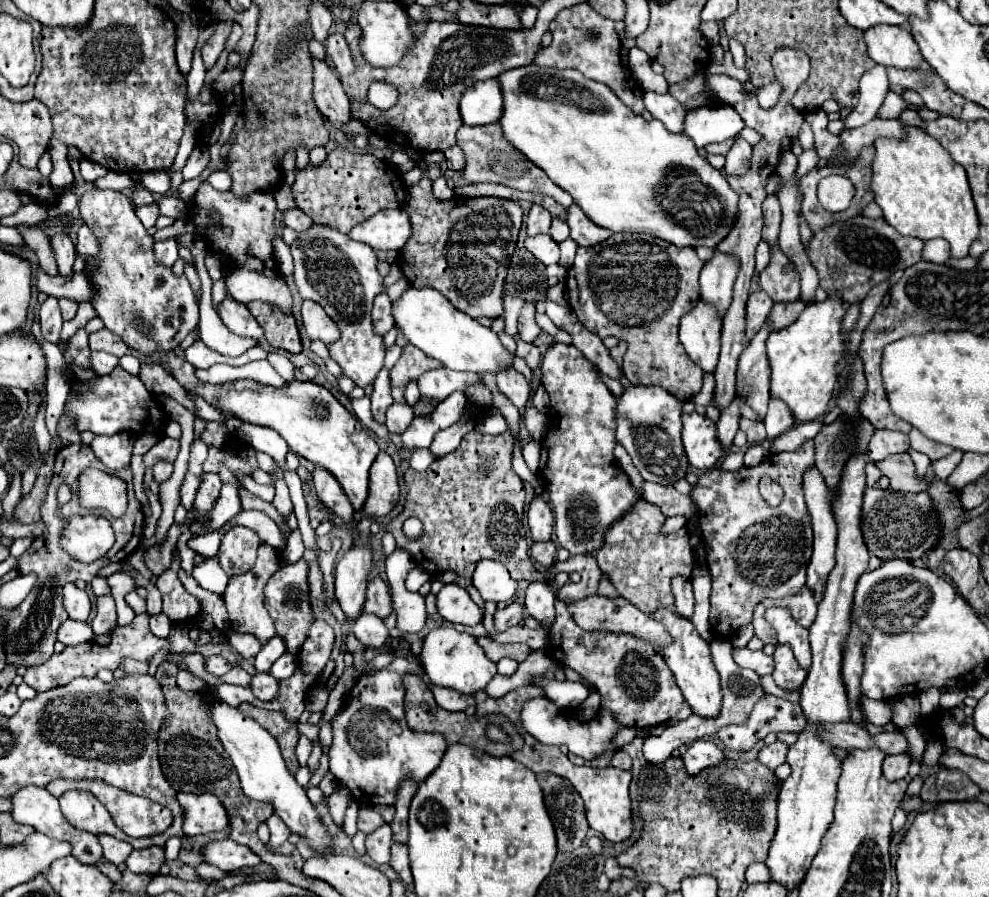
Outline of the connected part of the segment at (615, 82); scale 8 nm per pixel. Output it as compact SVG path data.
M580 3L570 9L562 9L550 23L550 33L554 41L548 49L536 55L534 61L538 65L554 69L576 69L584 77L608 85L634 113L644 111L642 93L634 77L630 77L630 69L622 63L622 53L628 53L628 49L634 47L634 39L626 37L624 21L612 21L608 17L602 17L588 3Z

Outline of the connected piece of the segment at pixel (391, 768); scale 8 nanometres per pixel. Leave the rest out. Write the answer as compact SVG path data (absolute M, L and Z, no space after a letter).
M396 657L388 667L378 671L376 675L362 675L348 695L348 703L342 713L332 721L334 741L330 747L330 771L332 775L350 789L352 797L360 805L394 805L396 793L404 779L412 779L418 785L428 779L428 775L440 765L440 759L446 751L446 739L432 733L410 733L410 727L404 719L404 675L422 677L424 669L416 661L408 661Z

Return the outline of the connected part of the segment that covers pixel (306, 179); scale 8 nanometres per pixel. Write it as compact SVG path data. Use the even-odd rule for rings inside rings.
M334 149L322 167L308 165L296 173L292 193L300 211L304 211L314 223L328 225L340 233L348 233L354 225L370 219L382 209L396 209L404 205L404 185L400 177L392 175L384 161L370 153L352 153L346 149Z

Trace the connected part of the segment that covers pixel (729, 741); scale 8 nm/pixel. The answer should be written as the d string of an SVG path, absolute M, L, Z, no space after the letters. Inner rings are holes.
M764 695L758 699L758 703L754 705L752 713L748 715L748 719L742 723L742 725L728 725L728 727L722 727L716 735L718 739L732 751L750 751L760 739L764 739L768 733L802 733L808 729L808 723L806 723L806 717L800 709L798 703L790 703L788 699L782 699L782 697L774 697L774 695Z

